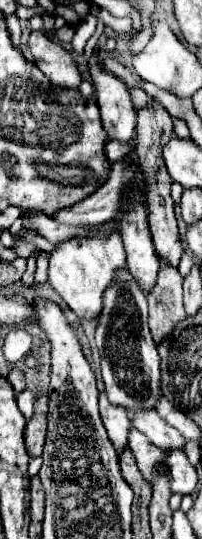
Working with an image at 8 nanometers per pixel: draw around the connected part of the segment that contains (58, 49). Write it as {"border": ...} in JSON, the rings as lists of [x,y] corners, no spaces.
{"border":[[[30,32],[28,48],[34,56],[36,66],[50,78],[52,84],[62,88],[78,88],[82,76],[72,60],[72,54],[66,52],[58,42],[42,36],[42,32]]]}

